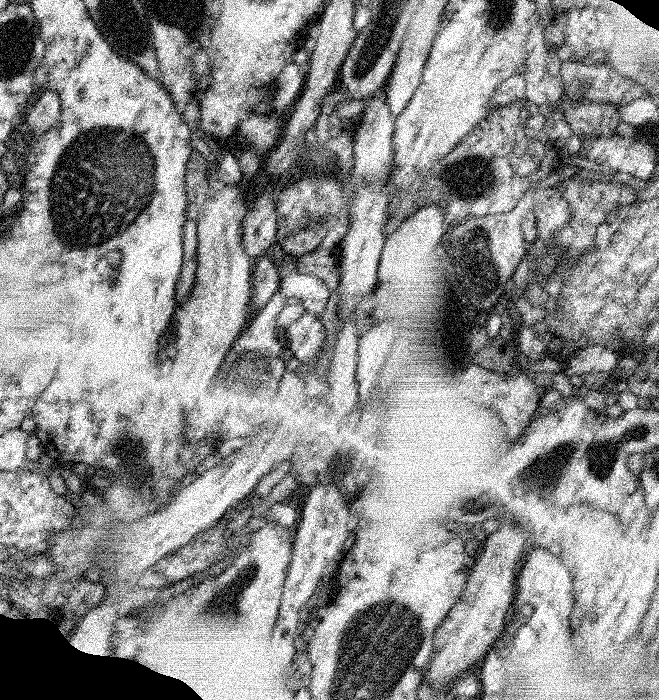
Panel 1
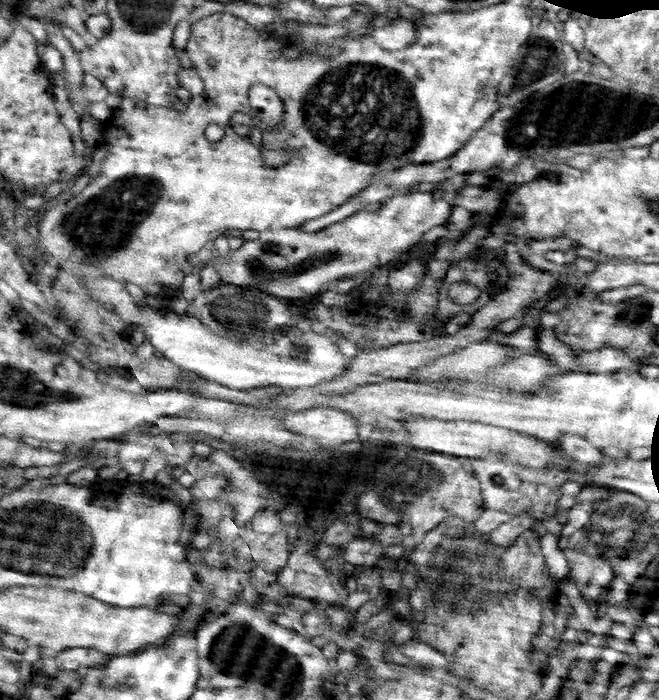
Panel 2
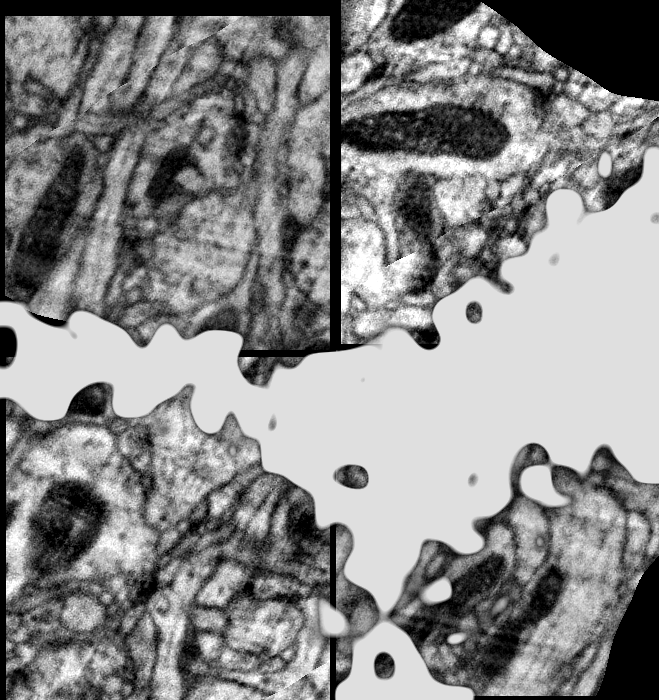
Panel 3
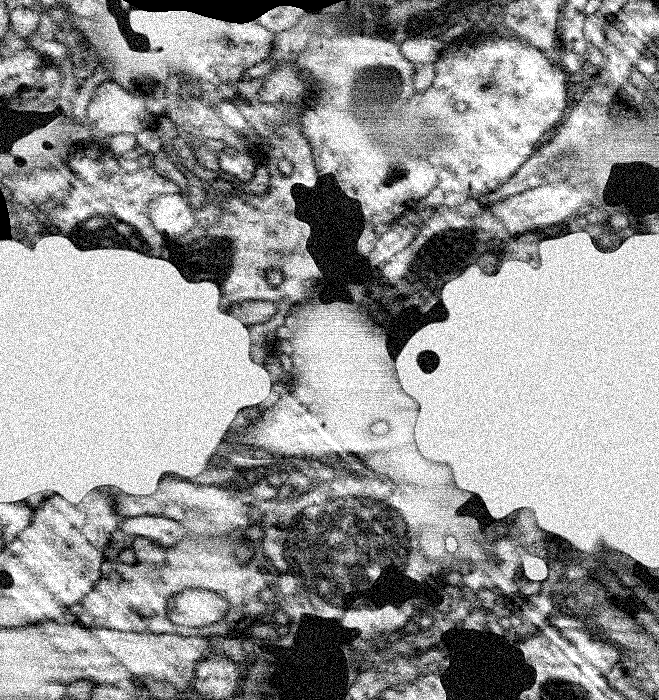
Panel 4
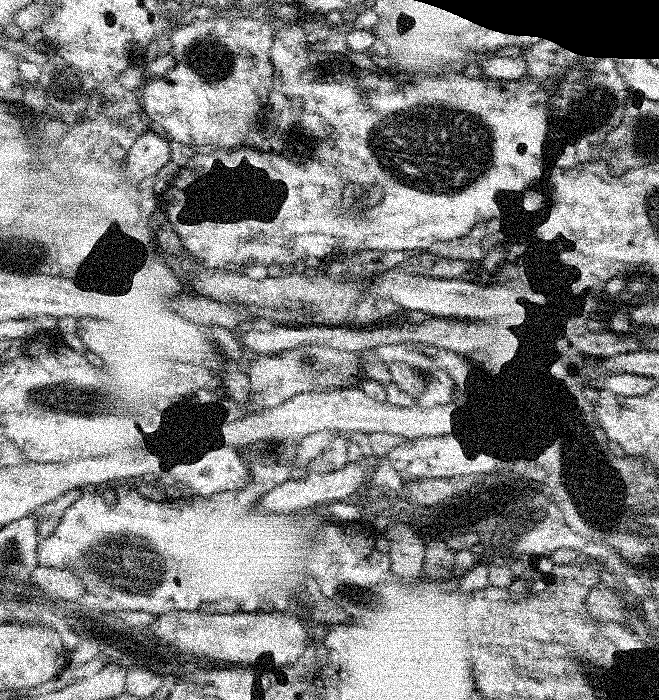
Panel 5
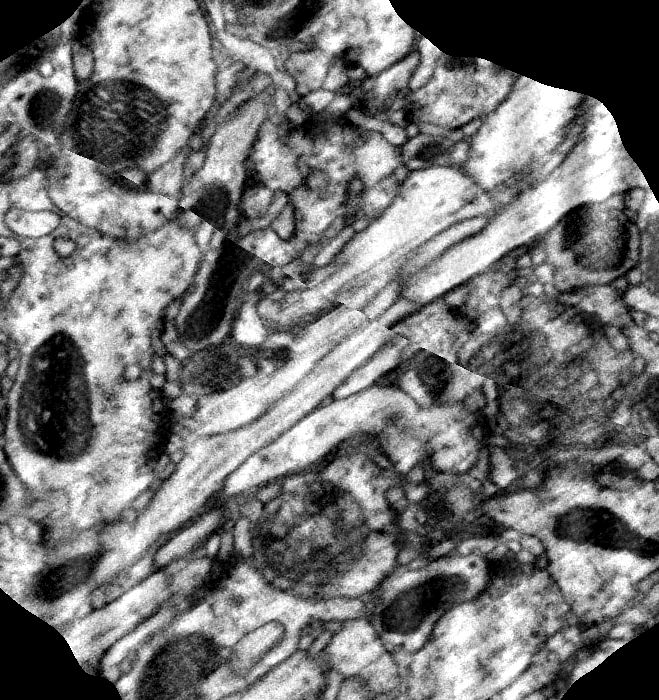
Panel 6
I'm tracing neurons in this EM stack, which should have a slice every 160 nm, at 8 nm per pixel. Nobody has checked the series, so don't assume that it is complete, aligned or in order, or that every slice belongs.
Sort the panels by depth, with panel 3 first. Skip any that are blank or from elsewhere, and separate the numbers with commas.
3, 5, 1, 2, 6, 4

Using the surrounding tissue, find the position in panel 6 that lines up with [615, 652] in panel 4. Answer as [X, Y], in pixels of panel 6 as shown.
[591, 455]

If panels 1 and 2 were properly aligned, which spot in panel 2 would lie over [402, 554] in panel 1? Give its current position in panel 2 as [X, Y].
[147, 534]

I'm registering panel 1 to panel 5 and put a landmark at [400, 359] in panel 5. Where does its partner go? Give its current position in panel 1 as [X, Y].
[283, 303]

